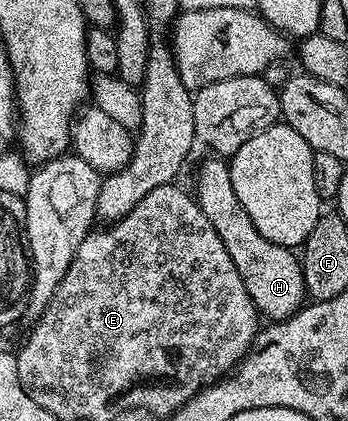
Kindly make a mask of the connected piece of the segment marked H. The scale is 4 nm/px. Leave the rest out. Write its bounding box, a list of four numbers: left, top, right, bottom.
[194,156,305,322]

